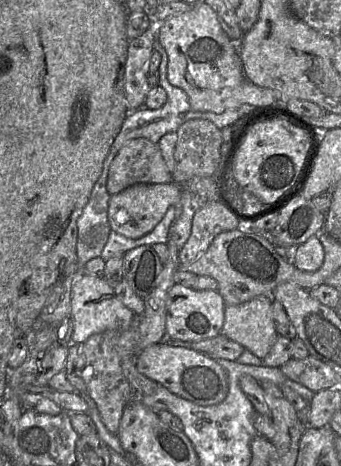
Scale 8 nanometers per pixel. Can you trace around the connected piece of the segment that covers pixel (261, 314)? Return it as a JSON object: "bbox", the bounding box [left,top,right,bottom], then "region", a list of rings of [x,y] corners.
{"bbox":[221,296,278,359],"region":[[[260,296],[238,305],[225,305],[221,334],[263,359],[278,337],[272,319],[272,302],[271,296]]]}

